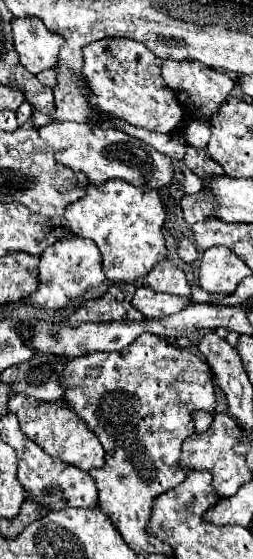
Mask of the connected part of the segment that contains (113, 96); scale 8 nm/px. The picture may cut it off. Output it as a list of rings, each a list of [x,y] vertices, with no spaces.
[[[108,37],[106,41],[94,41],[84,49],[84,75],[92,93],[98,97],[98,105],[116,117],[150,131],[172,133],[182,121],[184,113],[170,89],[166,89],[160,75],[160,61],[136,41]]]

